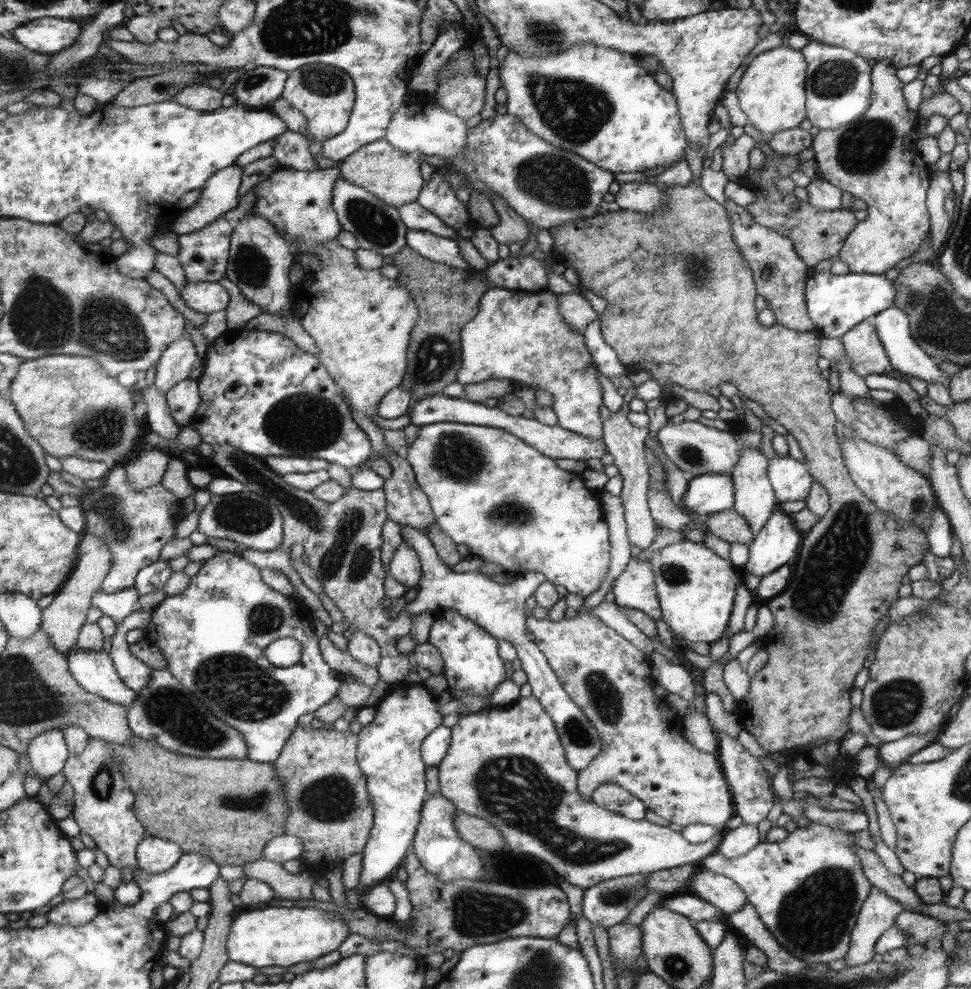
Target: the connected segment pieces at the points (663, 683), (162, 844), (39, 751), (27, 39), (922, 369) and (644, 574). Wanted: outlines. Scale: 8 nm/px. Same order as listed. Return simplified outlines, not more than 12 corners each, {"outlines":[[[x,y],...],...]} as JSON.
{"outlines":[[[653,650],[651,678],[691,706],[693,682],[683,664]],[[145,834],[137,846],[138,868],[171,868],[181,856],[176,842]],[[62,729],[40,734],[27,750],[30,768],[46,780],[70,758]],[[45,17],[15,29],[31,50],[57,55],[75,46],[79,20]],[[891,305],[871,320],[891,368],[941,383],[939,371],[911,338],[907,315]],[[629,557],[610,588],[653,622],[661,610],[649,560]]]}

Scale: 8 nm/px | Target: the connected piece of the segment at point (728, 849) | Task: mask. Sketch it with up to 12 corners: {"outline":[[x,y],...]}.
{"outline":[[757,825],[726,830],[715,853],[737,858],[759,843]]}

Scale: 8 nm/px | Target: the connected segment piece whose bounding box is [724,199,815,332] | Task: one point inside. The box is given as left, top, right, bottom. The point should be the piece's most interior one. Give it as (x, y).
(780, 275)

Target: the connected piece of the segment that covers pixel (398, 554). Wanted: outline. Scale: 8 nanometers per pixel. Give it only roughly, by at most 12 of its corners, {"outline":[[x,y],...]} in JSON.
{"outline":[[402,540],[385,569],[399,584],[418,584],[419,561]]}

